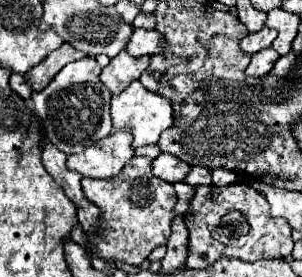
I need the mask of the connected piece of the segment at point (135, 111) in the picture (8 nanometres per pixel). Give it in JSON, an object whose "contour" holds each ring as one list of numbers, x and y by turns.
{"contour":[[137,80,129,84,119,96,111,98,111,120,113,132,129,130,133,134,133,148,139,148,145,144,157,144,161,132,165,132,173,124,173,108,167,98,145,90]]}

